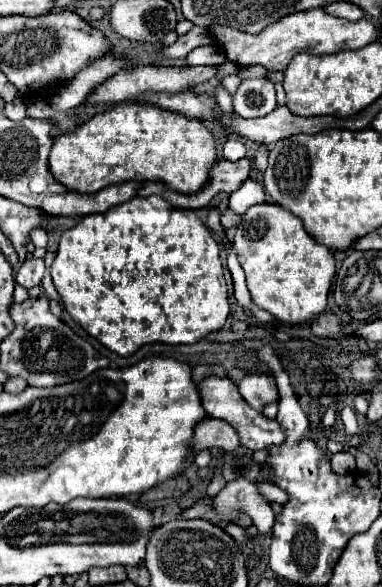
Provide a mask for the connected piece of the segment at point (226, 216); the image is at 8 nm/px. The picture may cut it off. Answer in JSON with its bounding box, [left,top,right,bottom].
[221,210,243,228]

